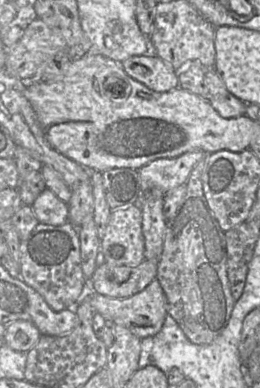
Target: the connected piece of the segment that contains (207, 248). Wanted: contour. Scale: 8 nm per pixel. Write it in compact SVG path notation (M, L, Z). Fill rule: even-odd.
M206 156L192 170L185 186L187 194L164 211L164 192L152 190L143 197L142 234L145 260L157 260L156 280L167 301L167 315L180 326L193 344L210 344L225 329L236 300L227 275L225 231L209 209L201 175Z

